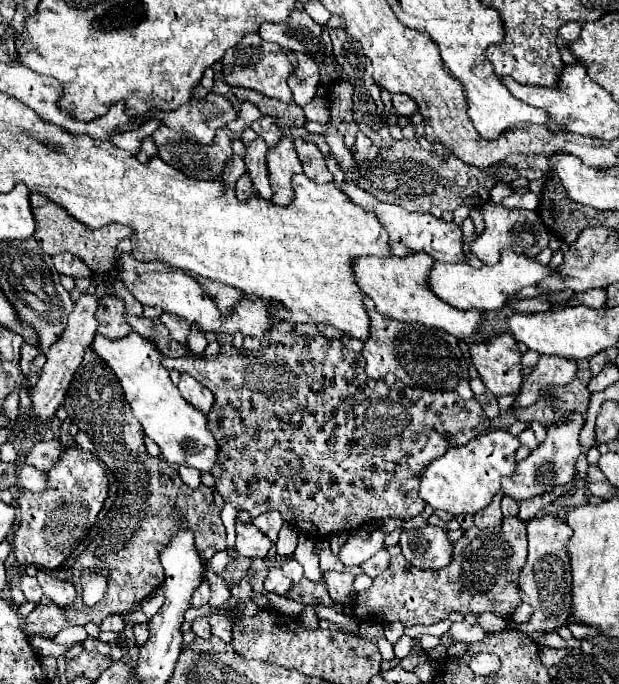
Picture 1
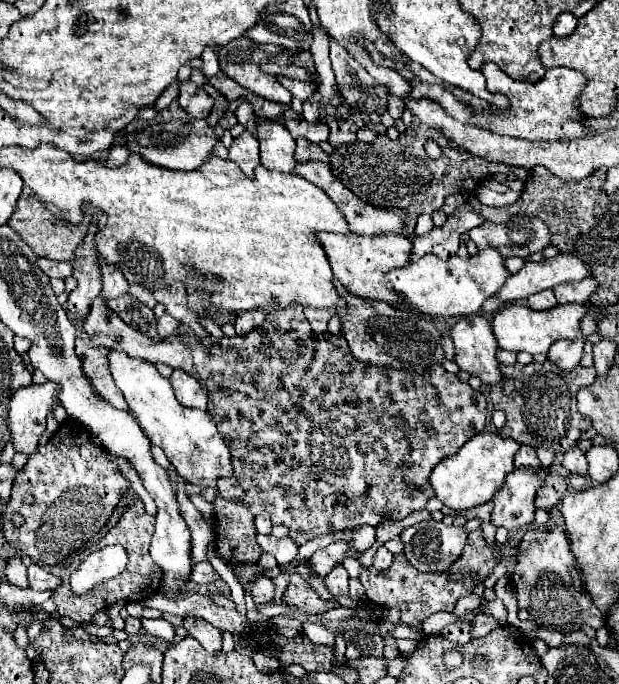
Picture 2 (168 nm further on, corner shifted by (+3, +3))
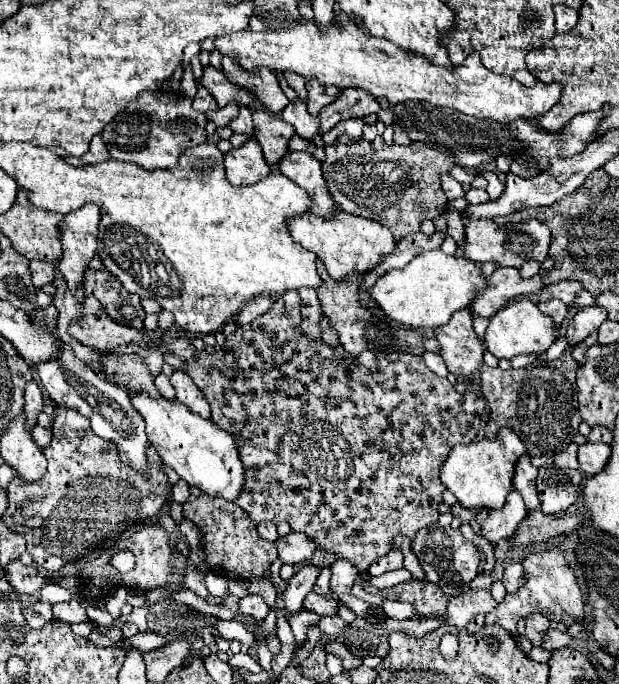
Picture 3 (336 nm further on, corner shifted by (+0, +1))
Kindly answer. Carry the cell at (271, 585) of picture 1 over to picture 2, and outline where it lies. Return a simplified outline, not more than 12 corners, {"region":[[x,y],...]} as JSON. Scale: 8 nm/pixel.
{"region":[[258,578],[252,584],[256,604],[268,604],[274,596],[270,578]]}

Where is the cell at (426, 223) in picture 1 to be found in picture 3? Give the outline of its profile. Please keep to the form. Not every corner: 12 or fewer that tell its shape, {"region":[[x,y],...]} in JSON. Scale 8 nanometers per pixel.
{"region":[[289,152],[277,166],[281,174],[307,190],[313,214],[339,212],[327,192],[321,162]]}

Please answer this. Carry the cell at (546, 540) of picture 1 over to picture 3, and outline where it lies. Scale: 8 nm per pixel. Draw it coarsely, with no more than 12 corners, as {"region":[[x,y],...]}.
{"region":[[559,546],[523,560],[525,584],[485,616],[517,636],[543,614],[571,626],[585,608]]}

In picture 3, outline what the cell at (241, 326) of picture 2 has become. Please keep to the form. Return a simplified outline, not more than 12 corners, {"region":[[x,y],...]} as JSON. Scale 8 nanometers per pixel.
{"region":[[257,296],[235,318],[239,326],[253,322],[273,304],[271,296]]}

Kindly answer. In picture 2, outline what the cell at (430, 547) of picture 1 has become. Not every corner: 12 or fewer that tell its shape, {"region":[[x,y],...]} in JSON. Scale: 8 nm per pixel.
{"region":[[436,520],[402,532],[420,572],[446,572],[468,532]]}

